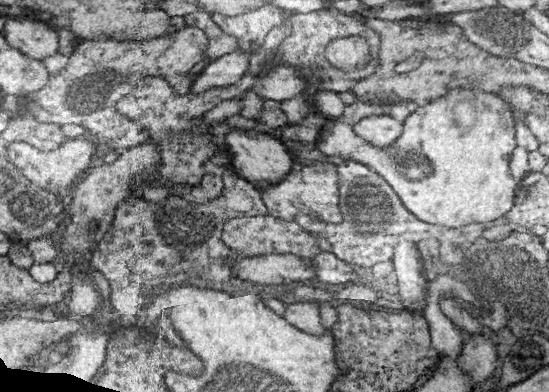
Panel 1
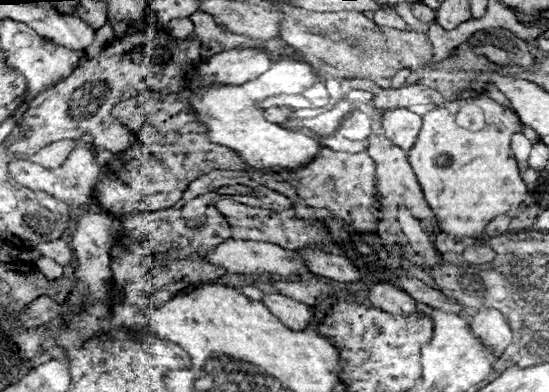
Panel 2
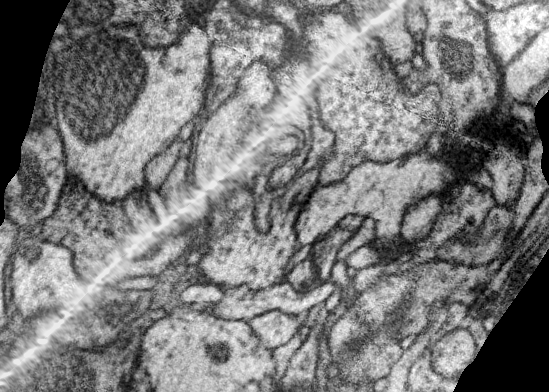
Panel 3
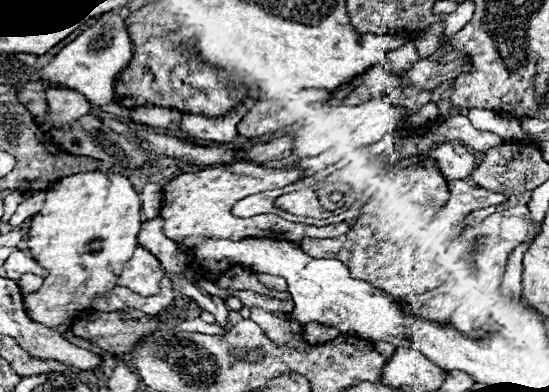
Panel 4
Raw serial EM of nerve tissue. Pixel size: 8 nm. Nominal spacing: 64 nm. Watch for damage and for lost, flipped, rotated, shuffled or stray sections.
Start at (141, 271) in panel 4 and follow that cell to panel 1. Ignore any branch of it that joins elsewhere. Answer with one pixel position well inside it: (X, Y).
(382, 132)

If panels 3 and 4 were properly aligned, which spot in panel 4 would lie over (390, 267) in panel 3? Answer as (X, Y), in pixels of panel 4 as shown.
(270, 341)

